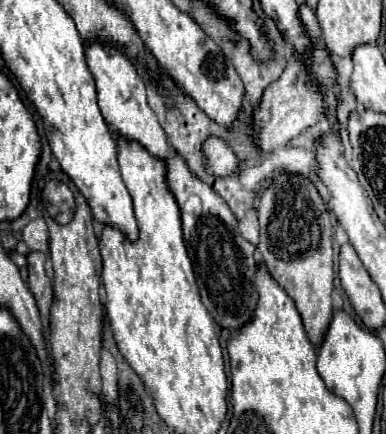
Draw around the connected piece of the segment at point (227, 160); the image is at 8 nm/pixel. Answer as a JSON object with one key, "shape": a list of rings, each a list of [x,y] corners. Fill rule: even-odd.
{"shape":[[[210,136],[202,144],[202,154],[204,154],[206,172],[212,174],[212,176],[232,176],[232,174],[236,174],[240,170],[238,156],[218,136]]]}

